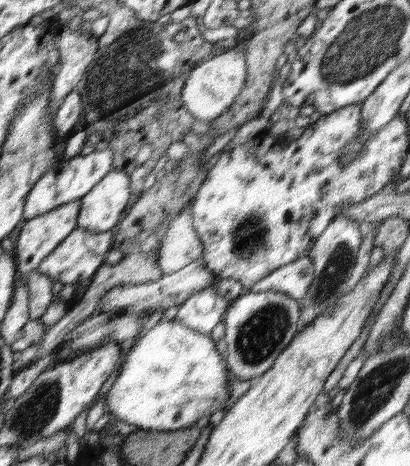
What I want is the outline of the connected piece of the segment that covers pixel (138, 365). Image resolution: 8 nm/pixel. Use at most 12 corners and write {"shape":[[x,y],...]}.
{"shape":[[163,319],[121,351],[105,416],[174,431],[231,406],[210,335]]}

